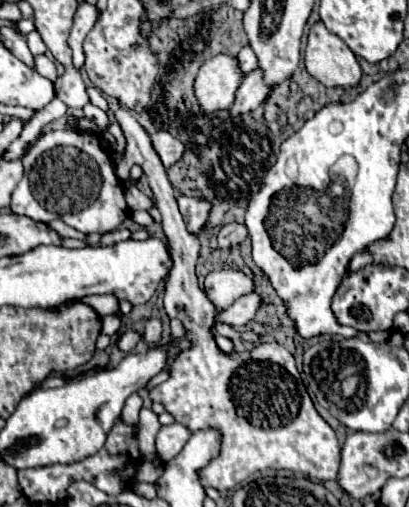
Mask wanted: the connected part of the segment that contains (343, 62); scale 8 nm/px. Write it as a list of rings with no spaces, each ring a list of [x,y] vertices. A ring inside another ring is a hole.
[[[318,20],[308,34],[306,70],[324,86],[358,86],[362,68],[354,52]]]

